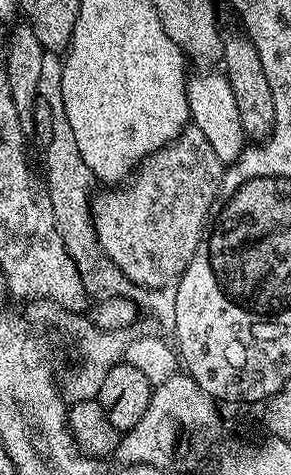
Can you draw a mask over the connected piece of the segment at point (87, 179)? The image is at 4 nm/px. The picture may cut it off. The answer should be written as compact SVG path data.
M54 51L45 52L40 83L41 98L48 101L52 109L52 142L43 148L44 175L46 183L44 189L49 195L52 215L56 231L72 257L84 290L95 299L103 301L114 297L135 298L140 289L121 269L111 261L102 251L99 239L96 237L93 216L90 214L89 201L92 197L94 178L84 159L80 157L80 149L76 146L76 137L73 136L72 125L69 124L67 114L64 113L63 101L63 58Z

